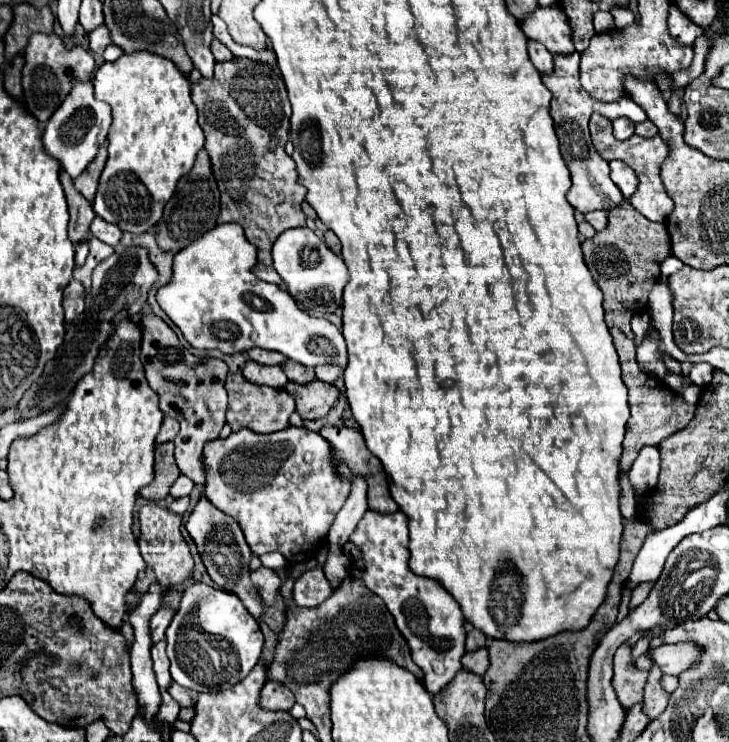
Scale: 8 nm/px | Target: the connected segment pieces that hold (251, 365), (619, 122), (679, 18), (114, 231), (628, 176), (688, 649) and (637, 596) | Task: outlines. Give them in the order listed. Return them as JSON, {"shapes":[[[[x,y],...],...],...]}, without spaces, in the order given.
{"shapes":[[[[254,361],[246,363],[244,377],[256,385],[268,385],[268,387],[276,387],[276,389],[282,389],[288,383],[288,377],[282,371],[282,367],[266,367],[266,365],[260,365]]],[[[618,117],[612,121],[614,127],[614,137],[616,139],[628,139],[634,135],[634,123],[628,117]]],[[[672,5],[668,13],[668,29],[670,29],[670,35],[684,45],[692,45],[694,39],[704,33],[704,29],[692,23],[676,5]]],[[[94,217],[92,225],[90,225],[90,233],[92,233],[92,237],[96,237],[102,243],[112,245],[112,247],[116,247],[118,241],[120,241],[120,237],[122,237],[122,231],[116,225],[110,225],[110,223],[106,223],[100,217]]],[[[612,161],[610,169],[612,169],[612,173],[610,173],[612,181],[618,185],[618,189],[622,191],[622,195],[626,199],[630,199],[632,193],[636,191],[636,187],[638,187],[636,173],[626,163],[620,163],[620,161]]],[[[674,643],[674,645],[662,645],[658,649],[648,649],[652,653],[654,663],[668,675],[680,675],[692,665],[700,661],[702,647],[696,643]]],[[[648,581],[648,583],[640,583],[632,589],[632,595],[630,595],[630,609],[636,609],[652,591],[652,587],[656,585],[656,581]]]]}

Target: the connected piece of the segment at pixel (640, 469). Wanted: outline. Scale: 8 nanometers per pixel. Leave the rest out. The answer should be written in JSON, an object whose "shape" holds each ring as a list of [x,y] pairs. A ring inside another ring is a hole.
{"shape":[[[646,445],[638,453],[638,457],[630,469],[630,483],[634,489],[654,489],[658,483],[658,473],[660,473],[658,447]]]}

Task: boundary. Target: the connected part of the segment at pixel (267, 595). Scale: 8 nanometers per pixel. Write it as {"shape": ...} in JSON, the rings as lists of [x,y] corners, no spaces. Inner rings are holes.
{"shape":[[[260,567],[258,571],[252,571],[252,581],[254,581],[260,597],[264,599],[264,603],[274,605],[278,593],[280,593],[280,587],[282,587],[282,579],[278,577],[278,573],[272,569]]]}

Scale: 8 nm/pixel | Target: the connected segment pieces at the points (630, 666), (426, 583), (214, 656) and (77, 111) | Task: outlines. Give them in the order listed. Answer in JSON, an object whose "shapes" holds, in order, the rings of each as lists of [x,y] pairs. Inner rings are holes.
{"shapes":[[[[620,645],[614,655],[614,689],[624,703],[624,707],[632,707],[634,703],[642,701],[644,685],[646,685],[648,671],[636,669],[636,663],[632,659],[632,645]]],[[[366,511],[350,541],[362,551],[364,565],[364,573],[352,575],[362,579],[368,589],[372,589],[384,601],[410,647],[412,661],[424,673],[422,683],[426,691],[430,695],[438,695],[450,683],[450,679],[454,679],[456,671],[460,671],[460,657],[464,655],[464,615],[458,603],[444,591],[444,587],[440,587],[440,583],[418,577],[408,569],[408,519],[402,515],[402,511],[392,515]],[[436,663],[444,667],[442,673],[436,673]]],[[[194,583],[182,593],[180,609],[176,611],[170,627],[166,629],[166,637],[168,637],[168,659],[170,659],[172,681],[198,693],[218,693],[222,689],[230,689],[236,683],[240,683],[258,663],[264,647],[264,635],[256,619],[252,619],[250,613],[246,611],[246,607],[238,599],[234,599],[232,593],[214,589],[204,583]]],[[[78,81],[72,85],[64,103],[54,111],[54,115],[48,119],[44,127],[44,135],[42,135],[44,149],[48,155],[60,161],[60,165],[72,179],[76,179],[96,157],[98,147],[106,141],[110,123],[112,123],[110,107],[104,101],[96,99],[94,85],[90,81]]]]}

